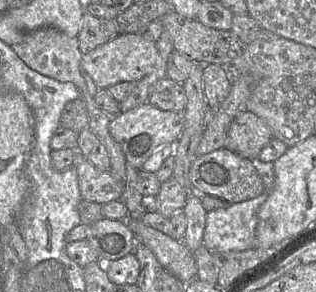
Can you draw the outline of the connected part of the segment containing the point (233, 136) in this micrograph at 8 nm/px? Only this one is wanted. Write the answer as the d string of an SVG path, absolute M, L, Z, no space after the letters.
M245 110L229 125L225 148L253 161L273 138L269 125L262 118Z

